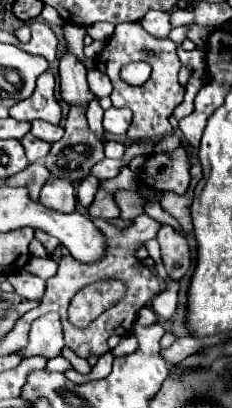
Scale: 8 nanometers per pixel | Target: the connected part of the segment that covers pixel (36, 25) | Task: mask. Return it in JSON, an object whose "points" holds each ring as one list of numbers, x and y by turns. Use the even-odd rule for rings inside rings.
{"points":[[34,20,30,24,30,30,32,30,30,42,20,44,20,48,30,52,30,54,44,56,48,62,54,62,58,56,58,38,52,32,52,28,42,20]]}

